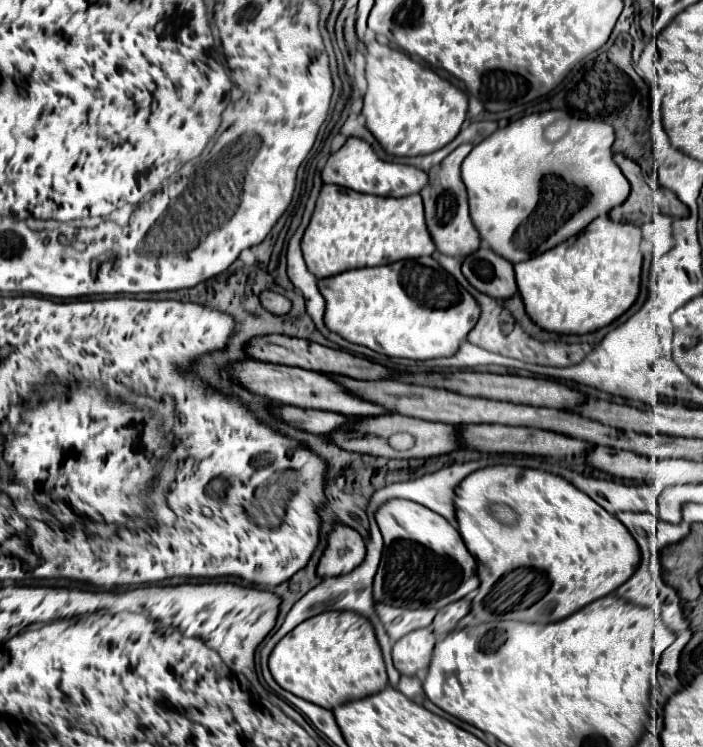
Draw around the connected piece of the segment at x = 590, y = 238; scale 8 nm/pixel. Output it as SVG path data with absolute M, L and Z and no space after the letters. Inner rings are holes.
M607 216L595 218L577 238L514 265L527 316L547 332L589 334L631 308L641 280L641 230L633 224L617 224Z

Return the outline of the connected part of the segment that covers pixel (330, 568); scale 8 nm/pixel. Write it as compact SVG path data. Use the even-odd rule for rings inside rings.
M337 522L327 538L327 548L319 560L317 574L341 576L357 568L365 558L365 542L357 530Z

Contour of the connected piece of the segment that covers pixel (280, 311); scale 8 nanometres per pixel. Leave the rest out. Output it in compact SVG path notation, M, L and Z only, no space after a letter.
M271 290L261 292L261 294L259 294L259 300L261 300L261 306L263 306L267 312L277 314L277 316L283 316L283 314L287 314L287 312L291 310L291 302L289 302L285 296L281 296L281 294L277 294L277 292L271 292Z

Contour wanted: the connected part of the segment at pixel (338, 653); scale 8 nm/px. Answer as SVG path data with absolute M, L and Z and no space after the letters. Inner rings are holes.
M323 612L295 626L273 648L269 670L281 688L329 710L389 686L373 626L355 612Z

